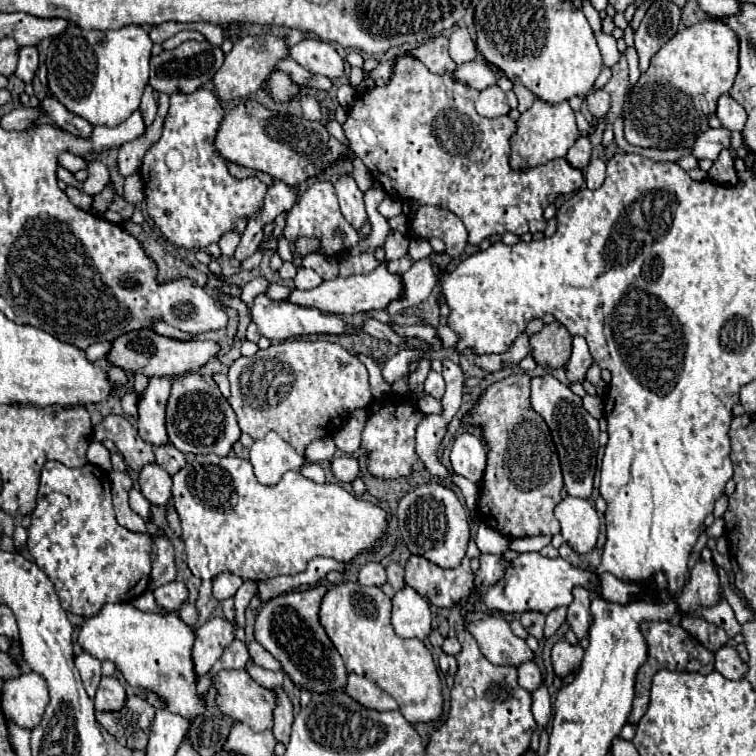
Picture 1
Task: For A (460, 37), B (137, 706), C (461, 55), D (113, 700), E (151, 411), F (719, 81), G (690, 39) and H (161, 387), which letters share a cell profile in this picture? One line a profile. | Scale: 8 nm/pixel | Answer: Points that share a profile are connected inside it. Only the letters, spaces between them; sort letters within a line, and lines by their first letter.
A C
B
D
E H
F G

